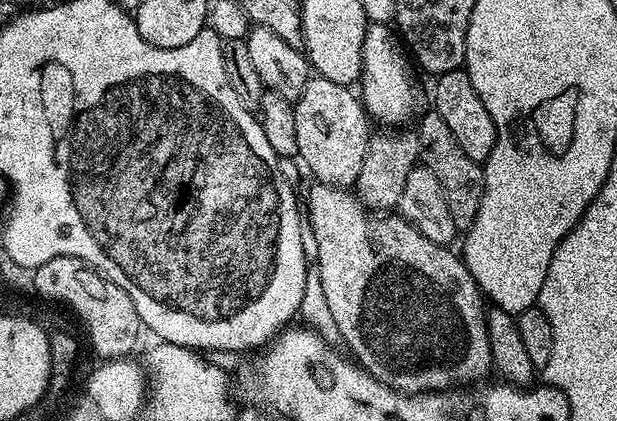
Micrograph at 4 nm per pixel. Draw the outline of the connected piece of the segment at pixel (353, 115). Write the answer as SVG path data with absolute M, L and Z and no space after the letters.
M316 75L309 79L294 104L299 160L304 160L305 167L316 176L319 184L355 186L370 140L370 118L364 112L363 100L349 86L330 83L330 79Z

